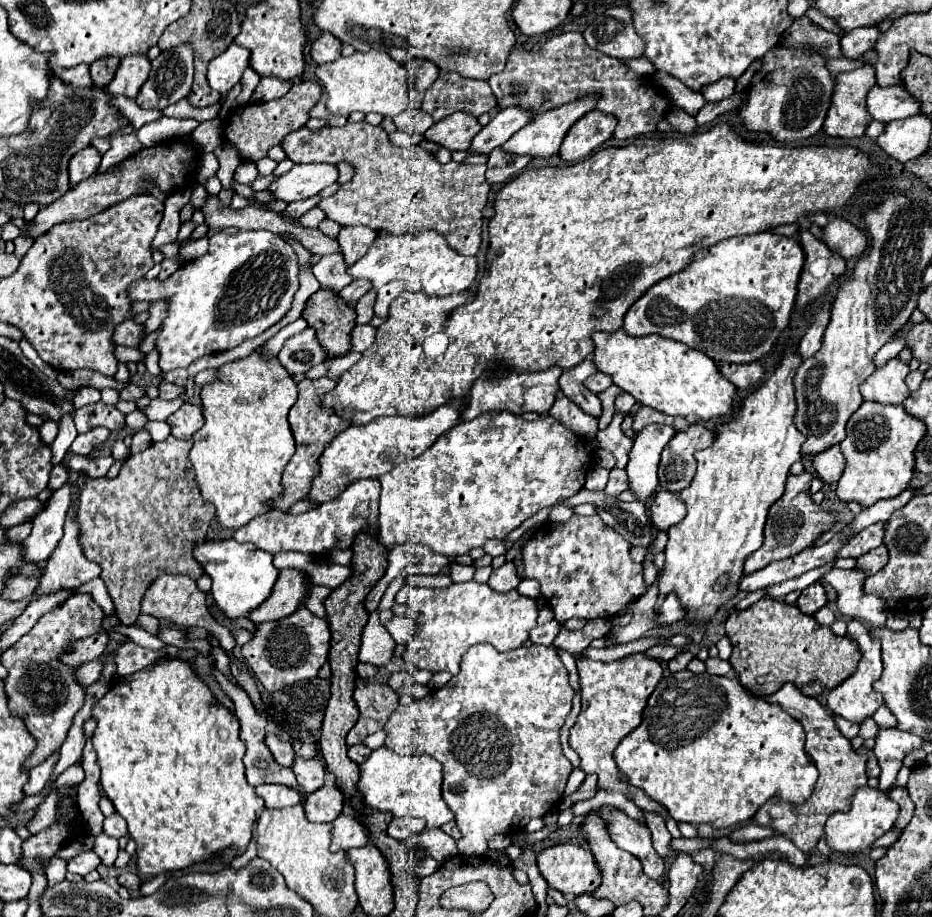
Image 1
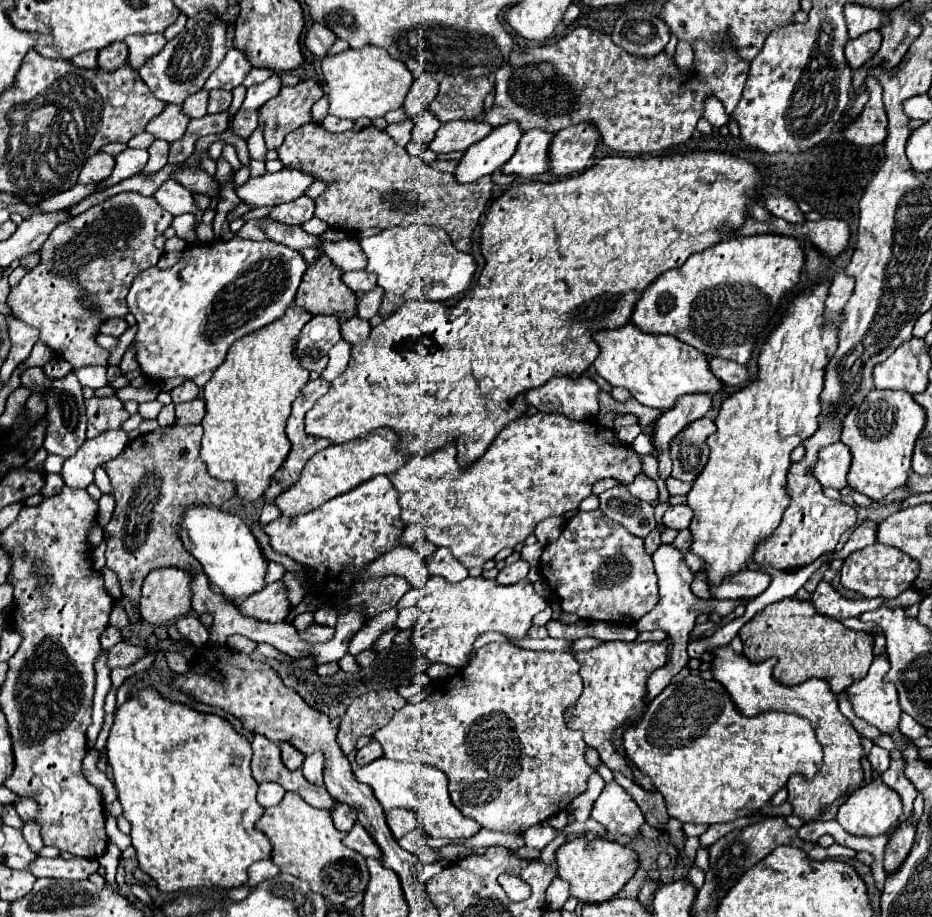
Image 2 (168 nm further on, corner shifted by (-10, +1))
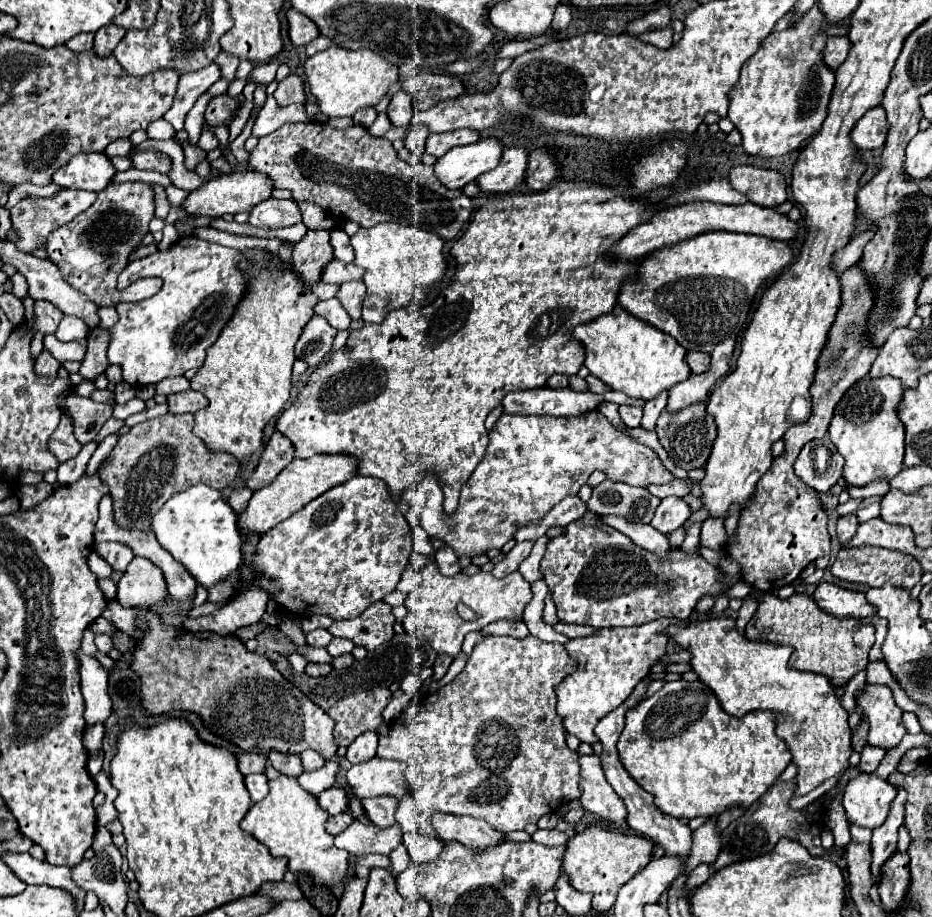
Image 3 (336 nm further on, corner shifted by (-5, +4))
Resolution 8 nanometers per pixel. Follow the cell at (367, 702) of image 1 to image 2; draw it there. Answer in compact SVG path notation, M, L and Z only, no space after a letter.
M376 690L358 696L346 710L340 722L338 744L344 754L356 750L356 740L360 736L372 736L376 730L384 728L394 712L398 712L406 700L398 696L396 690Z

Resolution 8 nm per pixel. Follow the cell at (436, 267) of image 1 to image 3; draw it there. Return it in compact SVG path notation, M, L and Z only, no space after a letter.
M381 223L369 229L359 229L351 237L351 245L355 251L353 263L365 269L365 275L361 277L367 287L361 315L365 323L379 323L385 313L423 301L445 275L443 239L431 231L403 223Z

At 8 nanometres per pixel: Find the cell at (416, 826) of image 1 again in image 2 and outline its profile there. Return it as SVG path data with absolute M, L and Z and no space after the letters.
M402 808L386 812L386 820L388 820L388 826L390 826L396 840L400 840L404 834L412 832L414 828L420 828L418 816L414 816L414 812L402 810Z

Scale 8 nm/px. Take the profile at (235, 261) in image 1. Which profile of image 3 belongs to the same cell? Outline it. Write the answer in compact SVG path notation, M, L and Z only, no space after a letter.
M195 235L181 237L171 249L167 251L155 251L143 259L131 261L119 275L117 279L117 289L129 287L133 281L141 277L161 277L163 287L157 295L137 301L137 303L117 303L115 311L119 315L119 321L109 329L109 347L107 347L107 359L111 365L119 365L123 371L123 381L127 381L133 387L145 387L151 383L159 383L165 377L177 377L185 375L189 369L199 369L199 365L205 359L205 351L217 341L221 329L225 323L231 319L237 303L245 295L245 285L247 285L247 275L239 273L237 261L249 257L253 261L259 261L261 265L267 265L271 253L263 249L247 249L247 251L237 251L229 249L217 243L203 241Z

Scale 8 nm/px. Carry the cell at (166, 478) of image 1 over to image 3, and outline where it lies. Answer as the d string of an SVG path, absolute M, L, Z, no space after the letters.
M167 413L157 419L149 419L131 427L119 437L119 443L111 451L111 463L101 467L101 479L111 489L115 521L121 527L149 531L153 513L175 493L189 489L197 483L225 489L237 475L237 459L229 453L209 453L205 443L193 435L195 417Z

